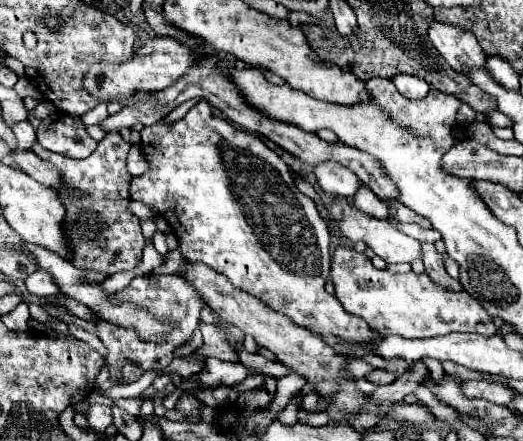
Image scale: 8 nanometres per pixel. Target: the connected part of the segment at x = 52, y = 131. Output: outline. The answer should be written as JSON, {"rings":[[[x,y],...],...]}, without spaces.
{"rings":[[[55,111],[49,119],[41,121],[37,129],[37,141],[43,149],[73,159],[85,159],[97,147],[93,137],[85,137],[85,125],[81,119],[63,111]]]}

